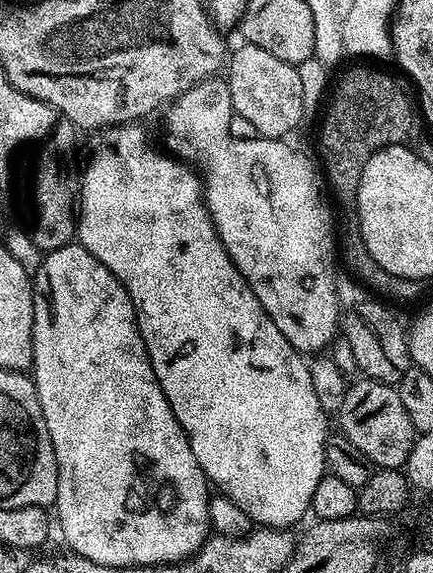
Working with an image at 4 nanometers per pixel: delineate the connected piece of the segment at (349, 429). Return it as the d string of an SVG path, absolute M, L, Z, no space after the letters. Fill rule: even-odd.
M352 381L345 392L344 403L338 410L337 419L342 437L347 438L376 467L384 470L397 470L407 465L407 457L416 440L413 424L409 424L409 416L401 404L401 396L394 385L385 382Z

